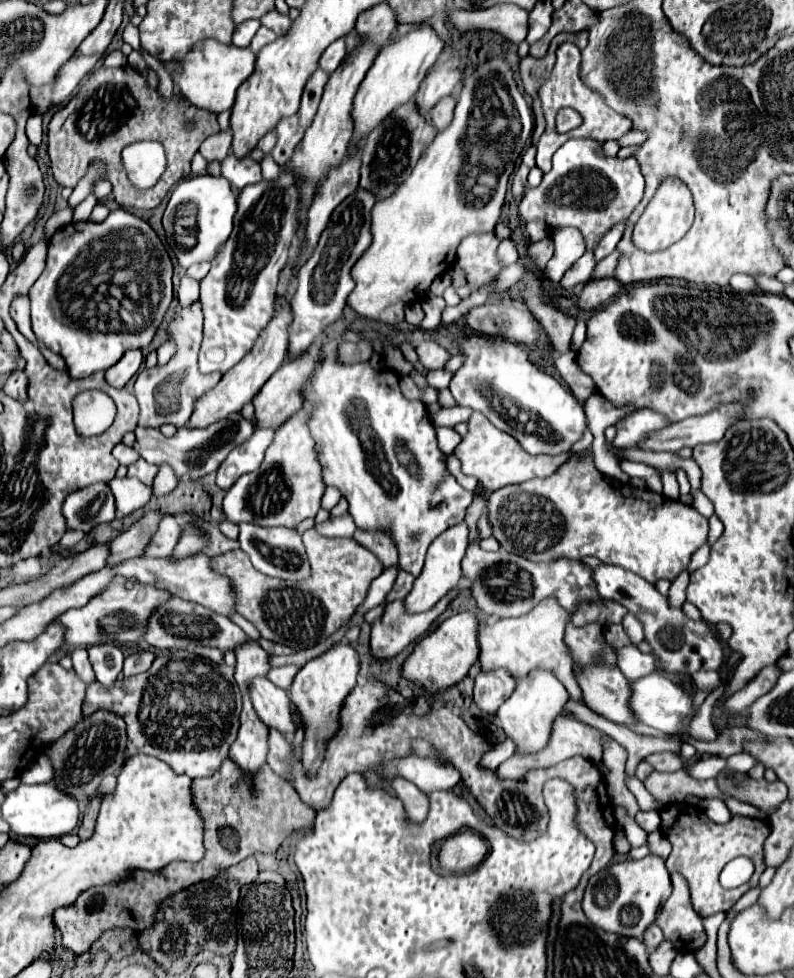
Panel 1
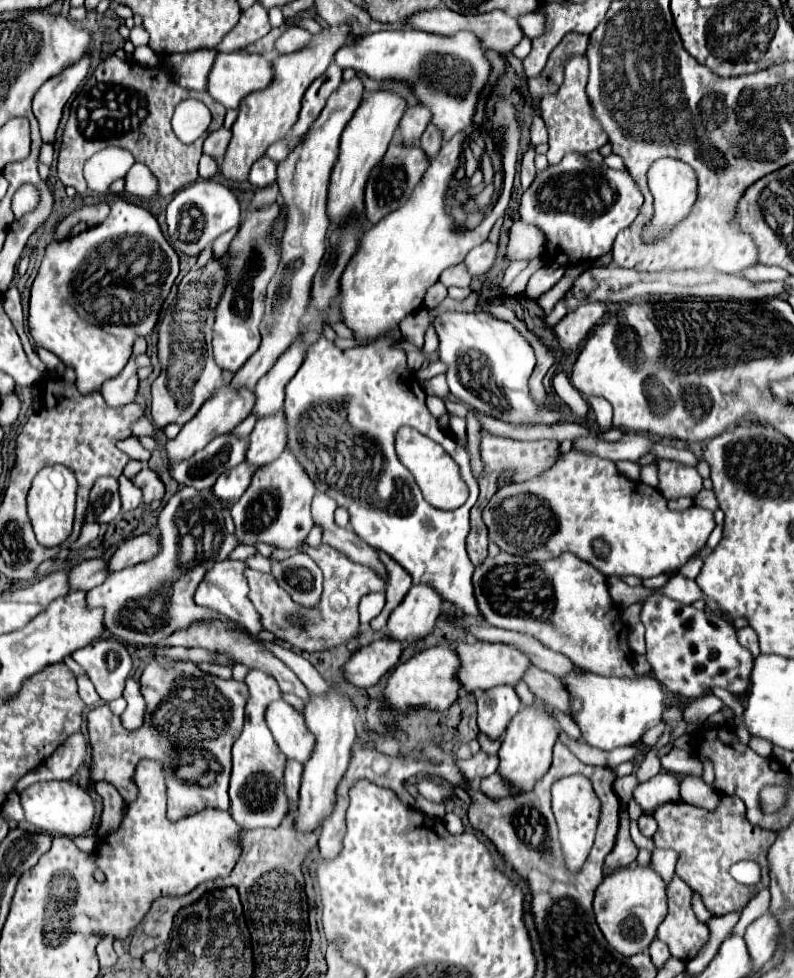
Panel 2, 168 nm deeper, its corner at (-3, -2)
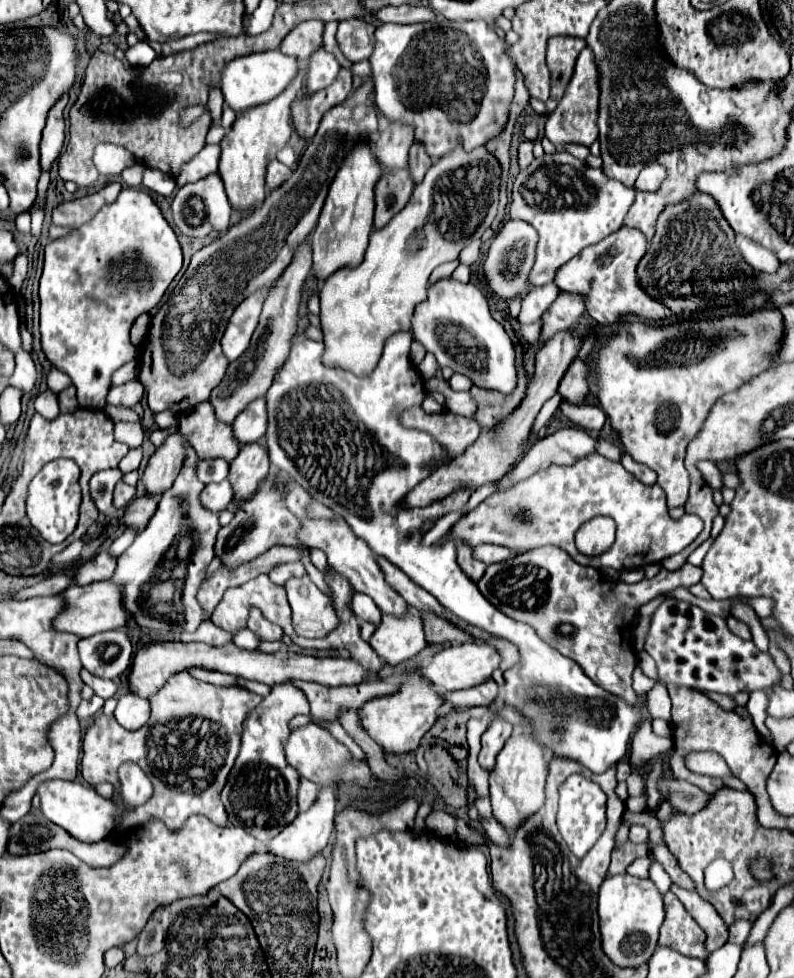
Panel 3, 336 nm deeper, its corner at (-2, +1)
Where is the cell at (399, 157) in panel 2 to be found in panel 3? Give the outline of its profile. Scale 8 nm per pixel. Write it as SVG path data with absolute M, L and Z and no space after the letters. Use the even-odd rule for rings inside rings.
M407 170L383 174L375 186L375 230L389 224L389 220L405 208L413 192L413 180Z

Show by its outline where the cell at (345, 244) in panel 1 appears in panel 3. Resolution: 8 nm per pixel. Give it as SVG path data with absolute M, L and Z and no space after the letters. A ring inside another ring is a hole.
M265 398L255 400L255 404L251 404L251 408L247 408L247 412L241 412L233 422L233 436L239 442L239 446L261 440L265 430L267 430Z

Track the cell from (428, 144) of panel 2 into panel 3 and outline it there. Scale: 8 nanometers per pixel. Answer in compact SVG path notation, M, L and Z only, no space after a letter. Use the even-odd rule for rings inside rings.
M413 144L409 150L409 174L413 178L415 184L419 184L425 176L425 172L431 168L431 158L427 156L427 152L423 152L421 144Z

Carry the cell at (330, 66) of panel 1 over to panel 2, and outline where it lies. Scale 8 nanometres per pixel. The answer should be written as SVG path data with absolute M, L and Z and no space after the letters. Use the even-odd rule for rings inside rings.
M404 29L404 31L378 31L372 35L366 35L358 41L348 41L344 47L338 49L334 63L342 69L352 67L356 71L364 71L374 79L406 79L416 85L416 97L420 103L428 103L432 107L432 123L440 127L444 141L448 141L452 135L462 131L472 123L472 113L474 105L478 99L480 89L484 87L488 73L490 73L490 63L484 57L484 49L480 47L480 41L474 35L468 35L460 31L460 35L454 35L452 39L416 31L416 29Z

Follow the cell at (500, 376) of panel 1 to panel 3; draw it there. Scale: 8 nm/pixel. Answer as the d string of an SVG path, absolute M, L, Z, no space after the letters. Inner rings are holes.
M453 276L435 282L429 288L429 298L415 306L411 318L411 336L425 352L431 352L439 366L451 366L465 374L477 386L511 392L515 388L515 346L505 328L493 320L485 294L471 282L463 284Z

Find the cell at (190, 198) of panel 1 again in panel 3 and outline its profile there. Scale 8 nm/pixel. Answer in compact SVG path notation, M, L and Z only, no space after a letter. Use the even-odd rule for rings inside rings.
M209 174L207 178L201 178L193 184L185 184L183 188L177 190L175 200L171 204L175 224L185 236L193 238L205 238L211 230L225 232L229 228L229 216L231 216L231 204L227 200L223 182L219 174Z

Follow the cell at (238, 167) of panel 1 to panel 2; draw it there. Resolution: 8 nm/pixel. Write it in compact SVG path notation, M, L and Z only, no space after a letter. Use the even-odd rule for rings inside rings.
M262 157L258 159L252 169L250 169L250 175L248 175L248 181L254 185L254 187L266 187L270 183L276 181L276 163L270 159L270 157Z

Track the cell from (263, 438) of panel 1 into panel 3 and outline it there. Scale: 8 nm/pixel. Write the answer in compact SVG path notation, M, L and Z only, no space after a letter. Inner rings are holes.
M227 480L219 482L219 484L207 484L203 488L203 492L199 494L199 500L201 500L201 506L211 510L211 512L221 512L225 510L229 504L231 504L231 484L227 484Z

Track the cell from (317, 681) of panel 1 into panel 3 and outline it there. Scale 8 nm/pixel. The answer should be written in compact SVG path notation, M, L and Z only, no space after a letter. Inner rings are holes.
M323 786L319 790L317 802L307 810L301 812L287 828L283 828L267 846L265 850L271 852L273 856L285 858L285 860L295 860L295 862L307 862L315 854L323 852L323 848L329 842L331 830L333 830L333 816L335 816L335 788L333 786Z

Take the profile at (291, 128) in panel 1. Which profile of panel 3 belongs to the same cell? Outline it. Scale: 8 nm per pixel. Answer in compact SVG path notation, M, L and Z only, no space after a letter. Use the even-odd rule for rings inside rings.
M323 46L315 50L307 64L307 92L317 92L327 88L335 76L339 74L339 62L331 52L327 52Z

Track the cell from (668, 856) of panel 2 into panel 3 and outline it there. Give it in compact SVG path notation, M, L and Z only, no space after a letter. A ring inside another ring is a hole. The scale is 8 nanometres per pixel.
M671 886L671 892L675 892L679 896L683 906L687 908L687 912L691 912L691 916L697 920L697 924L705 930L707 950L715 952L717 948L721 948L727 942L727 926L717 916L715 908L711 908L709 902L703 902L703 898L697 896L695 892L687 892L677 886Z

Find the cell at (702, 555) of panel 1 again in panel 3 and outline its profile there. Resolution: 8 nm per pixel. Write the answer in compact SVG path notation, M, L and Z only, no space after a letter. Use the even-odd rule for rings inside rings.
M541 546L487 566L477 586L495 608L513 620L533 626L541 640L557 648L563 656L575 660L597 686L623 698L627 704L637 704L637 696L631 688L631 674L637 666L631 646L633 614L659 594L679 586L691 588L701 576L701 566L685 564L675 572L661 568L657 576L643 578L637 584L627 584L623 580L601 582L601 574L595 568L577 564L561 548ZM561 624L571 624L571 634L563 634Z

